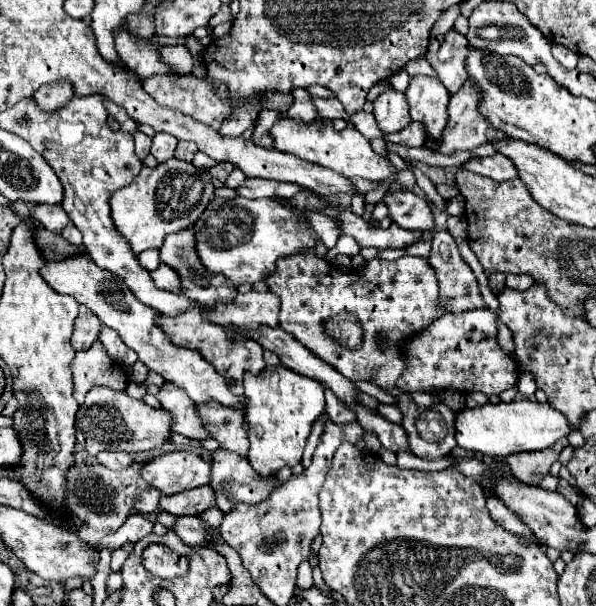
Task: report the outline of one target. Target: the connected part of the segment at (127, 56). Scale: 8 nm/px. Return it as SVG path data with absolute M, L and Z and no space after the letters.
M125 27L115 33L115 47L123 65L135 71L141 79L155 73L171 73L171 69L159 61L159 45L155 41L137 41Z

